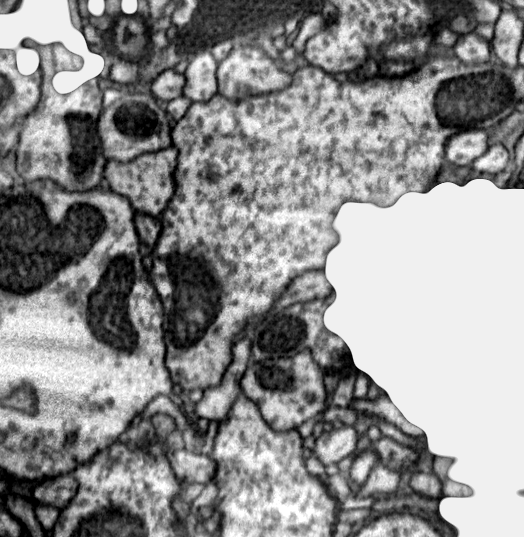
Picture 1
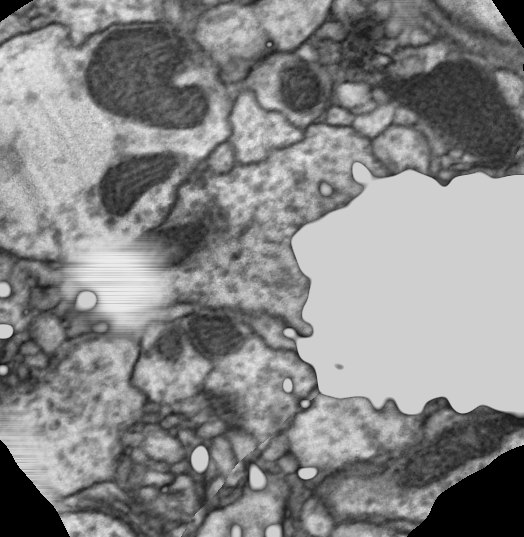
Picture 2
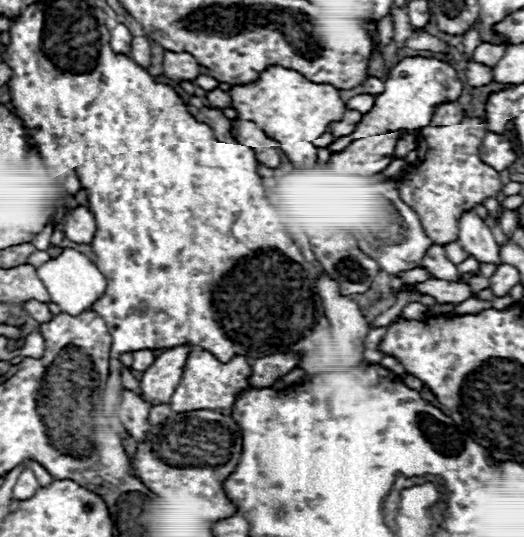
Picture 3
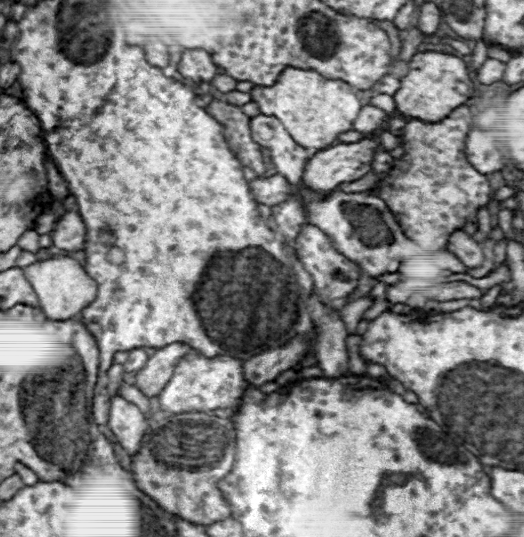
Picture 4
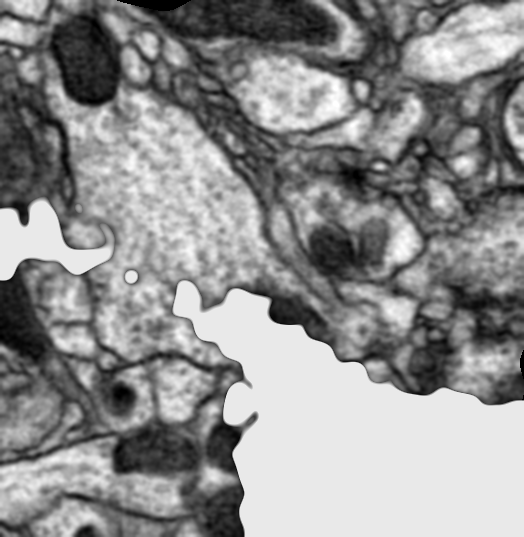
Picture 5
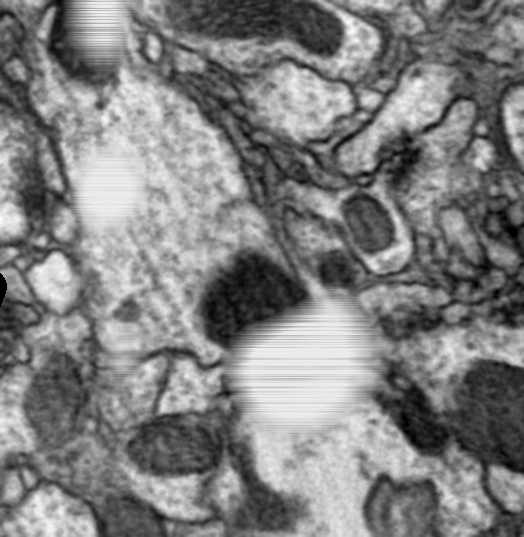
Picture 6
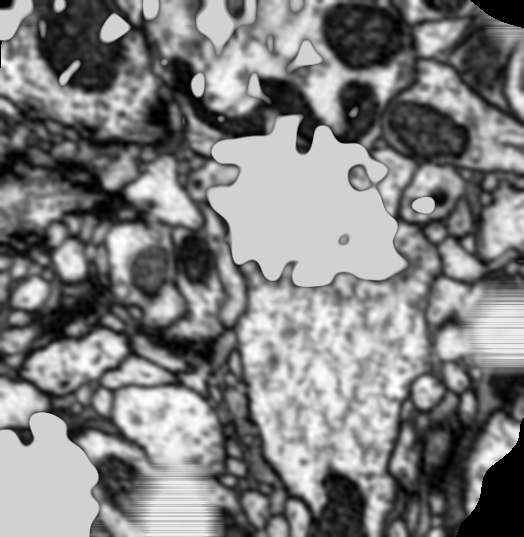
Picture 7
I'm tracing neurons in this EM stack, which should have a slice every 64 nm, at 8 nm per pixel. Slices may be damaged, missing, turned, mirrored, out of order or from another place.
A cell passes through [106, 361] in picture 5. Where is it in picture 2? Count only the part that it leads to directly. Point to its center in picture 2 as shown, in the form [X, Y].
[336, 116]

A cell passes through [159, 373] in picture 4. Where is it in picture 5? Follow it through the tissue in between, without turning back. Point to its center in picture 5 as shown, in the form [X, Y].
[125, 403]

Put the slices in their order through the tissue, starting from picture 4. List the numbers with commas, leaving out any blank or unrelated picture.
4, 3, 6, 7, 5, 1, 2

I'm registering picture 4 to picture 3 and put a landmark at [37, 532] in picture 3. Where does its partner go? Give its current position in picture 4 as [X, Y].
[23, 535]

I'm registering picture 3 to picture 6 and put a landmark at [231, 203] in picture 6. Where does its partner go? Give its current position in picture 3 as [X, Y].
[245, 200]

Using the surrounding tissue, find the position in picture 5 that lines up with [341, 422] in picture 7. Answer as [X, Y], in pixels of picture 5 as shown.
[121, 151]

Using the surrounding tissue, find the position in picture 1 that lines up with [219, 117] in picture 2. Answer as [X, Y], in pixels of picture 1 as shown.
[111, 203]

